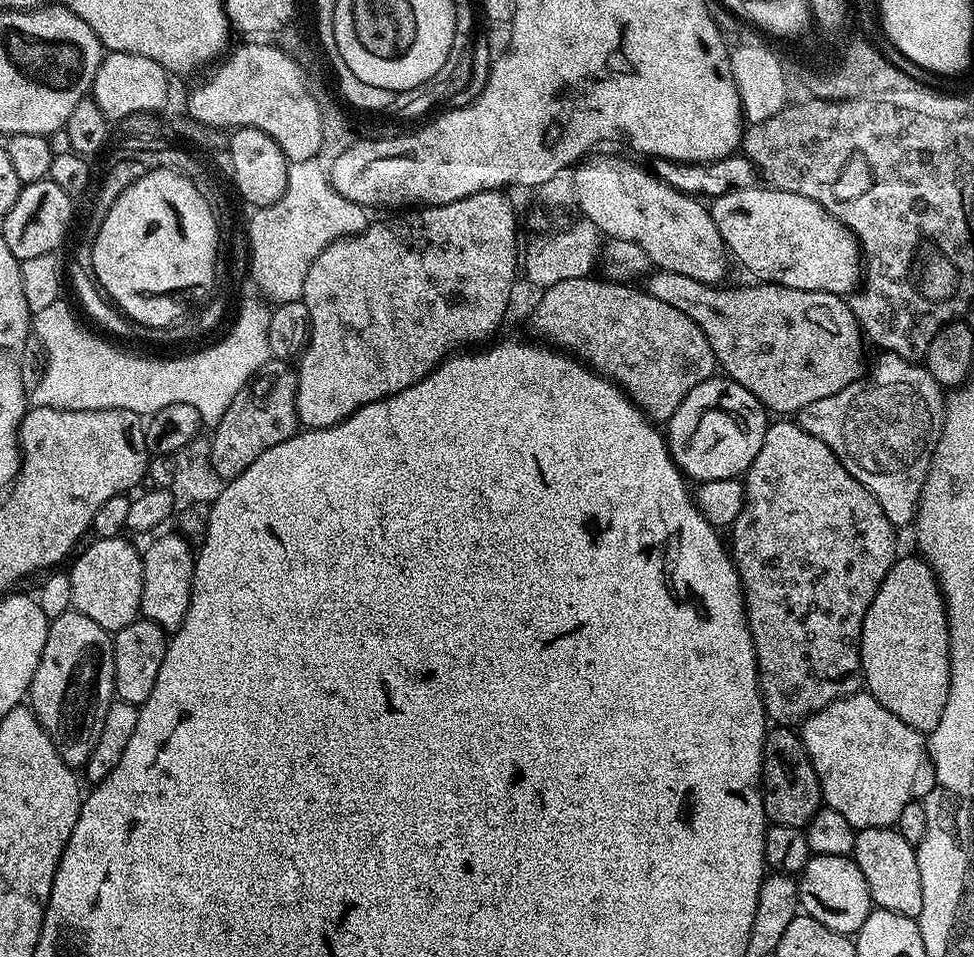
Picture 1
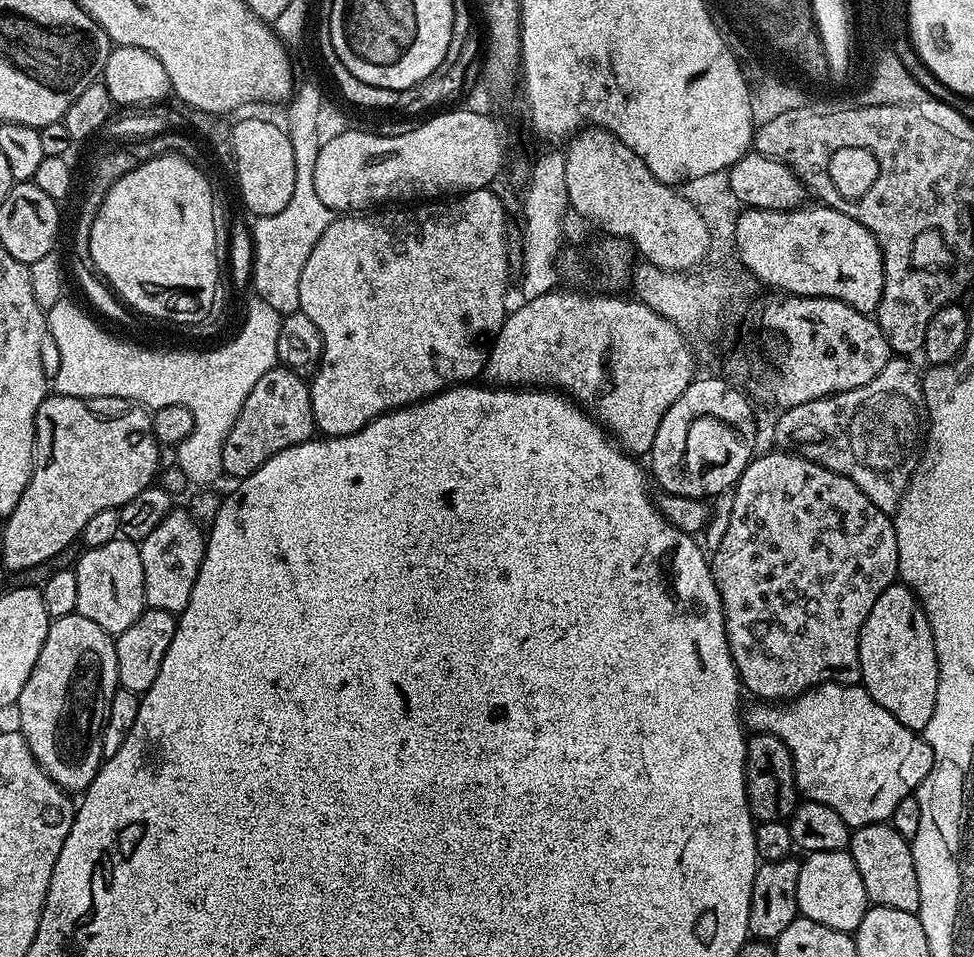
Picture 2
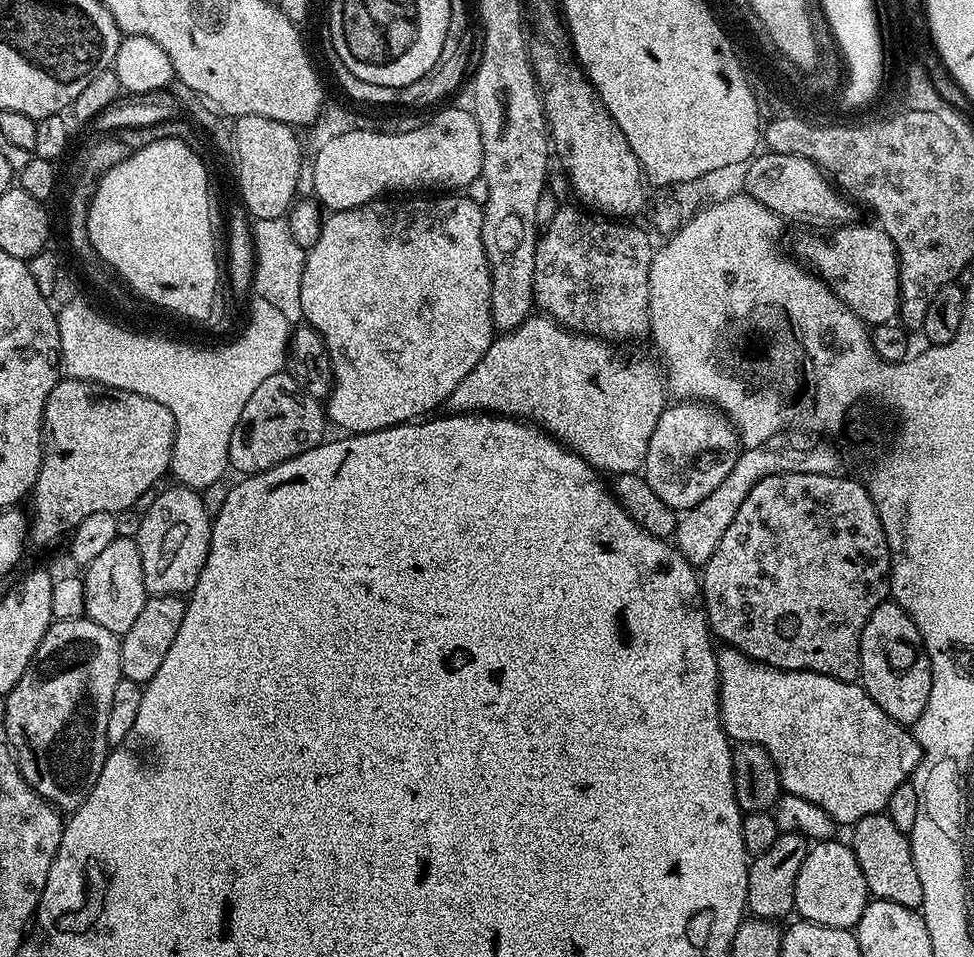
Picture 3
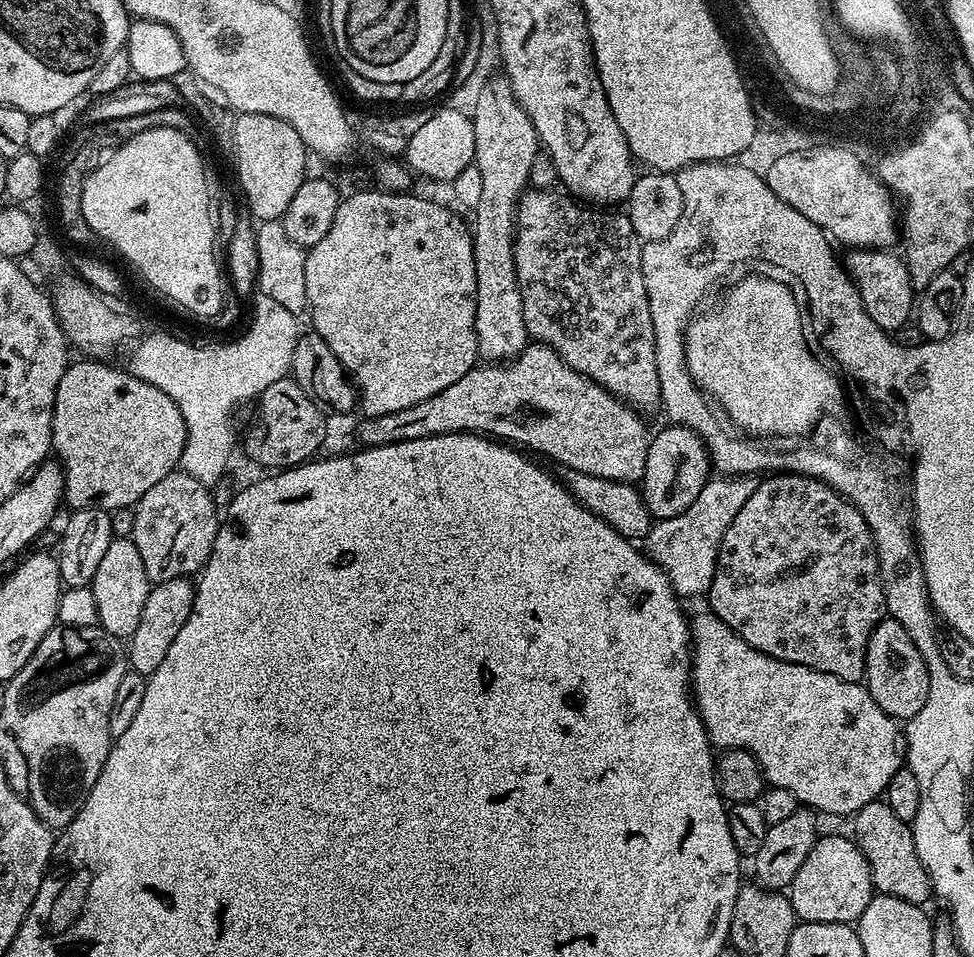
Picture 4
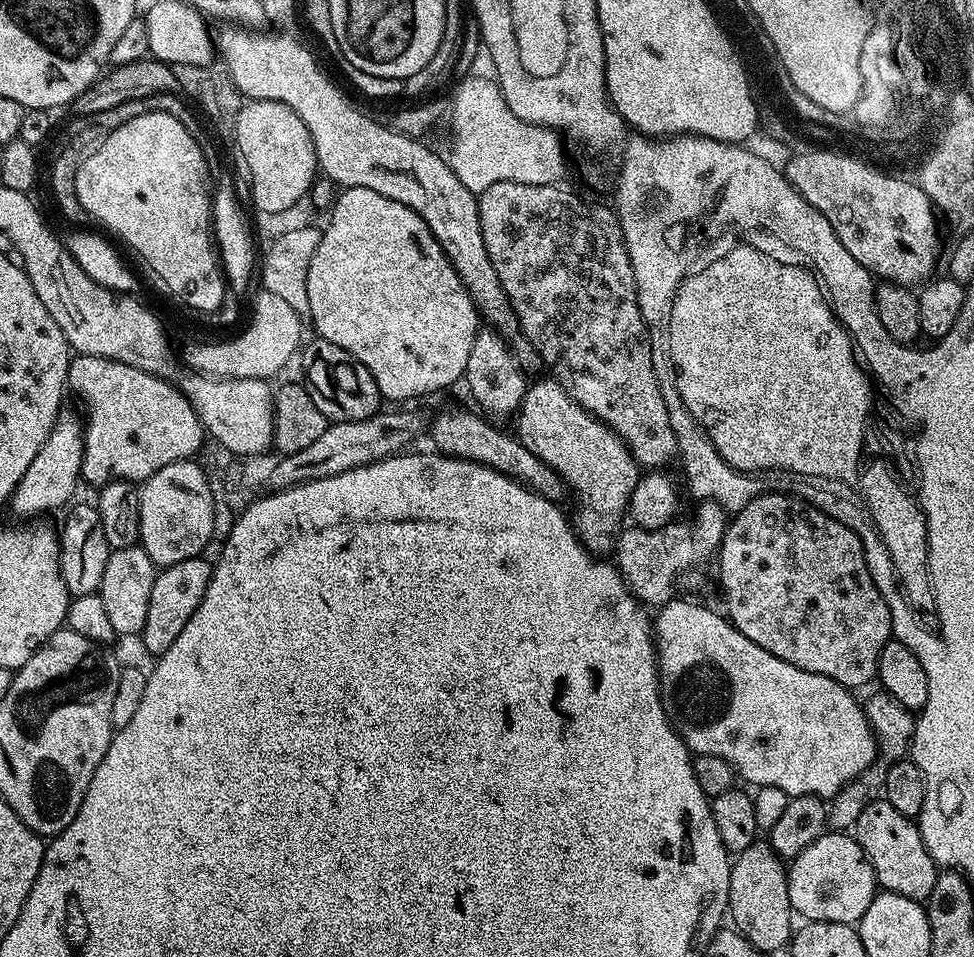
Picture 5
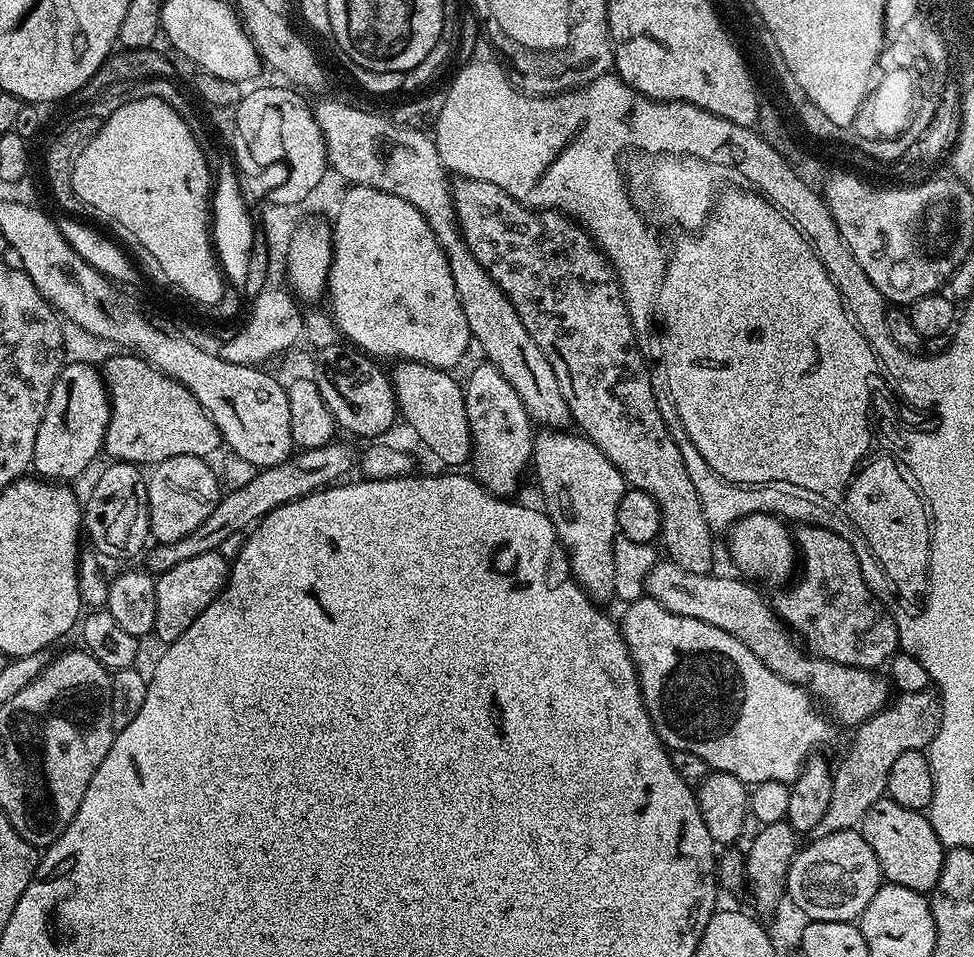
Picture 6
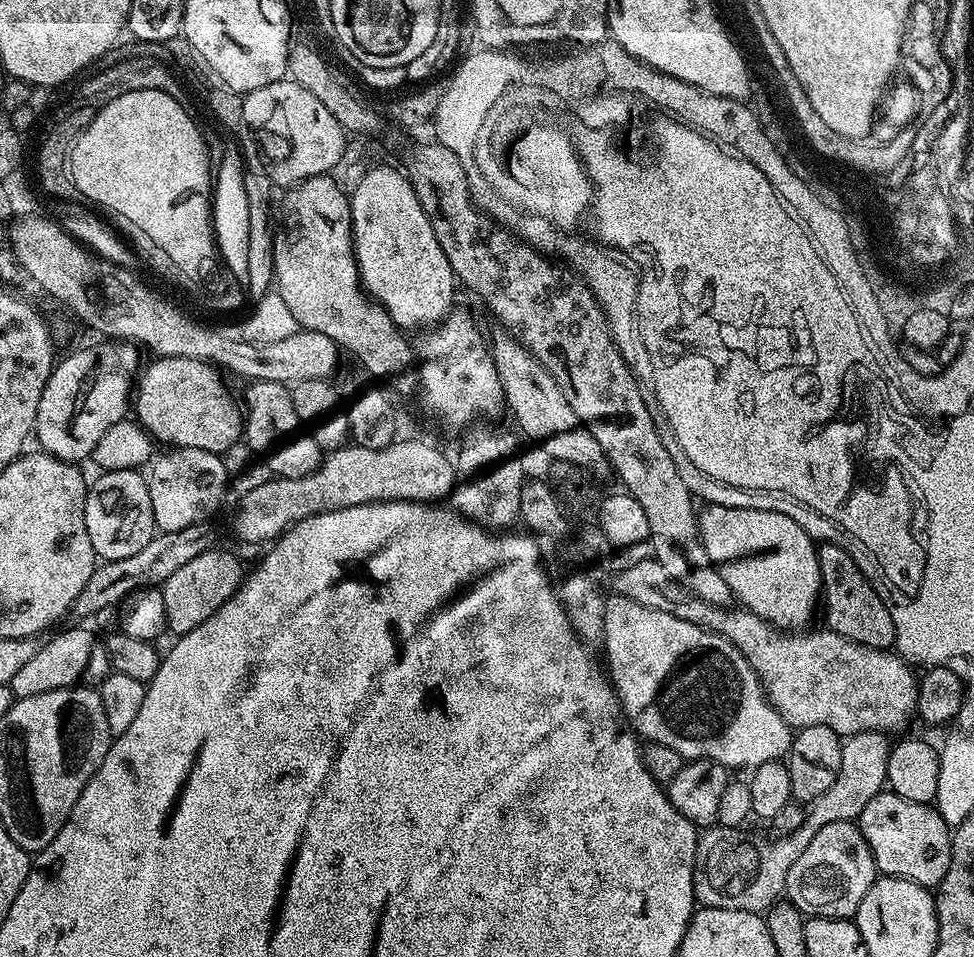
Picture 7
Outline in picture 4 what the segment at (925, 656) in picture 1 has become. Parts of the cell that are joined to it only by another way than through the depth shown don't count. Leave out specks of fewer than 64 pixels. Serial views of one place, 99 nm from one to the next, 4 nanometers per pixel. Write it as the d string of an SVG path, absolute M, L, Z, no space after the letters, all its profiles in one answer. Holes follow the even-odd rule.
M882 619L870 634L863 683L880 709L897 722L912 720L914 714L926 706L926 698L930 694L930 674L918 646L914 646L914 638L906 634L906 626L902 626L902 622Z

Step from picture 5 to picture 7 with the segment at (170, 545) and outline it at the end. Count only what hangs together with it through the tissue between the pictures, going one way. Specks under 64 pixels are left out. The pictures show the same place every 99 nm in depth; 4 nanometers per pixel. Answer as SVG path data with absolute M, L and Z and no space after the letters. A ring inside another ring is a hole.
M172 448L165 456L157 455L146 472L150 490L150 506L154 506L154 522L160 532L186 530L186 526L205 523L220 508L224 500L224 488L229 487L227 471L223 459L217 453L193 448Z

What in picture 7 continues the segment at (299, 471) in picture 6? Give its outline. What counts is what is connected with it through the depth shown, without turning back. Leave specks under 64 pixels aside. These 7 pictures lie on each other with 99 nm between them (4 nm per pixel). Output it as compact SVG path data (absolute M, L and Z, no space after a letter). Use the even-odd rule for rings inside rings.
M207 523L186 526L186 530L174 530L173 532L160 532L153 536L138 554L130 554L130 558L118 558L117 560L105 560L97 563L94 574L90 574L86 586L82 586L82 594L78 594L74 605L74 612L86 618L92 618L98 610L112 605L119 605L128 599L133 592L139 592L142 588L160 588L174 570L186 566L186 562L198 558L213 543L212 536L208 533Z

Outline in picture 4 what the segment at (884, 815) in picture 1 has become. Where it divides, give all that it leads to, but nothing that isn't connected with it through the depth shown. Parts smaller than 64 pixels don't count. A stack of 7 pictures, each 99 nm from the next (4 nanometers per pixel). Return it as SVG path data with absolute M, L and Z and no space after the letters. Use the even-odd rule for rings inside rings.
M715 614L707 615L696 617L693 615L690 620L690 631L692 634L690 695L696 705L697 714L702 718L706 734L713 745L720 750L730 748L746 750L760 763L761 768L764 769L765 781L771 787L790 790L790 794L794 794L797 802L820 814L829 812L832 816L851 817L858 810L862 810L862 806L881 799L886 786L890 782L890 778L894 778L894 774L898 774L898 770L905 767L906 740L902 735L901 729L900 732L896 729L899 728L897 721L893 720L891 716L887 716L880 709L878 702L874 702L874 698L868 693L867 687L863 683L851 684L842 678L834 678L834 674L819 672L801 664L782 662L778 658L762 654L758 650L754 650L754 646L750 646L745 640L738 638L738 634L734 634L734 630L730 630L730 626L726 626L726 622L722 622Z

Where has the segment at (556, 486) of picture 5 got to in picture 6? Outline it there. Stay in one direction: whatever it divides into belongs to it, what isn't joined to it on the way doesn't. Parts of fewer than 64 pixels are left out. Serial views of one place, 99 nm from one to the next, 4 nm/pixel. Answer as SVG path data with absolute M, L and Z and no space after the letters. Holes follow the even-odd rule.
M401 360L390 368L392 389L396 395L396 407L402 420L412 427L412 432L444 463L444 466L467 465L472 452L472 431L466 418L466 402L461 381L452 377L451 371L443 368L432 368L429 364L419 364L413 360Z

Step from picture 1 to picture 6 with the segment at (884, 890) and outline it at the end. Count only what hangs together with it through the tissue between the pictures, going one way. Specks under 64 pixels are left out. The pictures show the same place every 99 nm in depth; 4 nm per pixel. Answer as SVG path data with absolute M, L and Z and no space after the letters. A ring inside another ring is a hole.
M887 798L866 810L858 829L878 858L881 877L889 884L906 886L915 892L931 893L944 865L945 846L934 834L934 826L924 812L915 812Z

